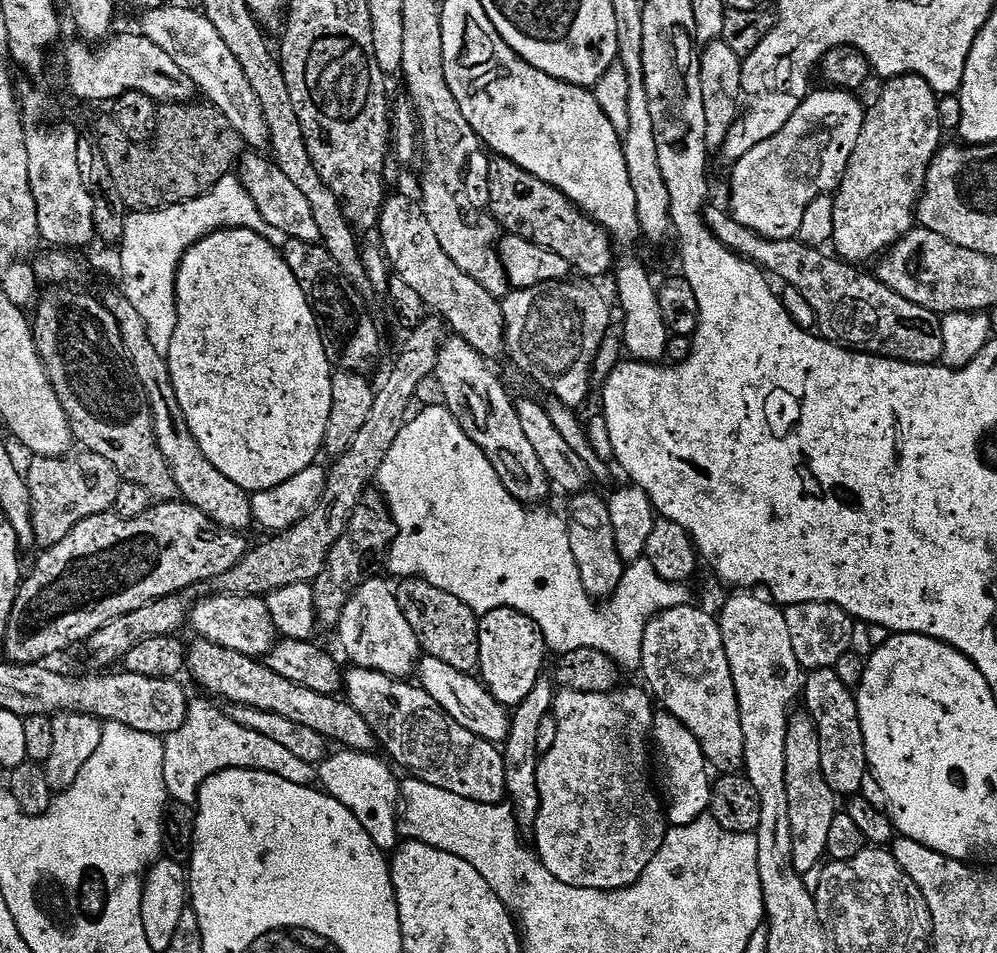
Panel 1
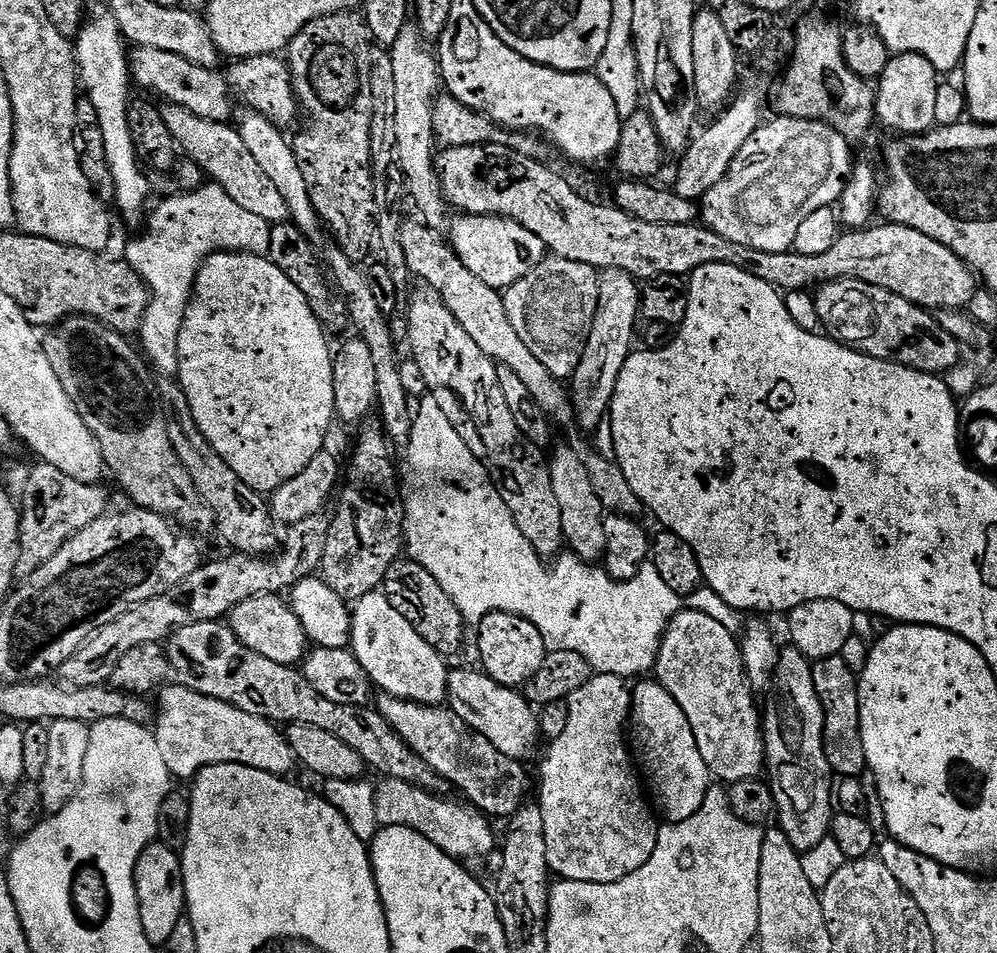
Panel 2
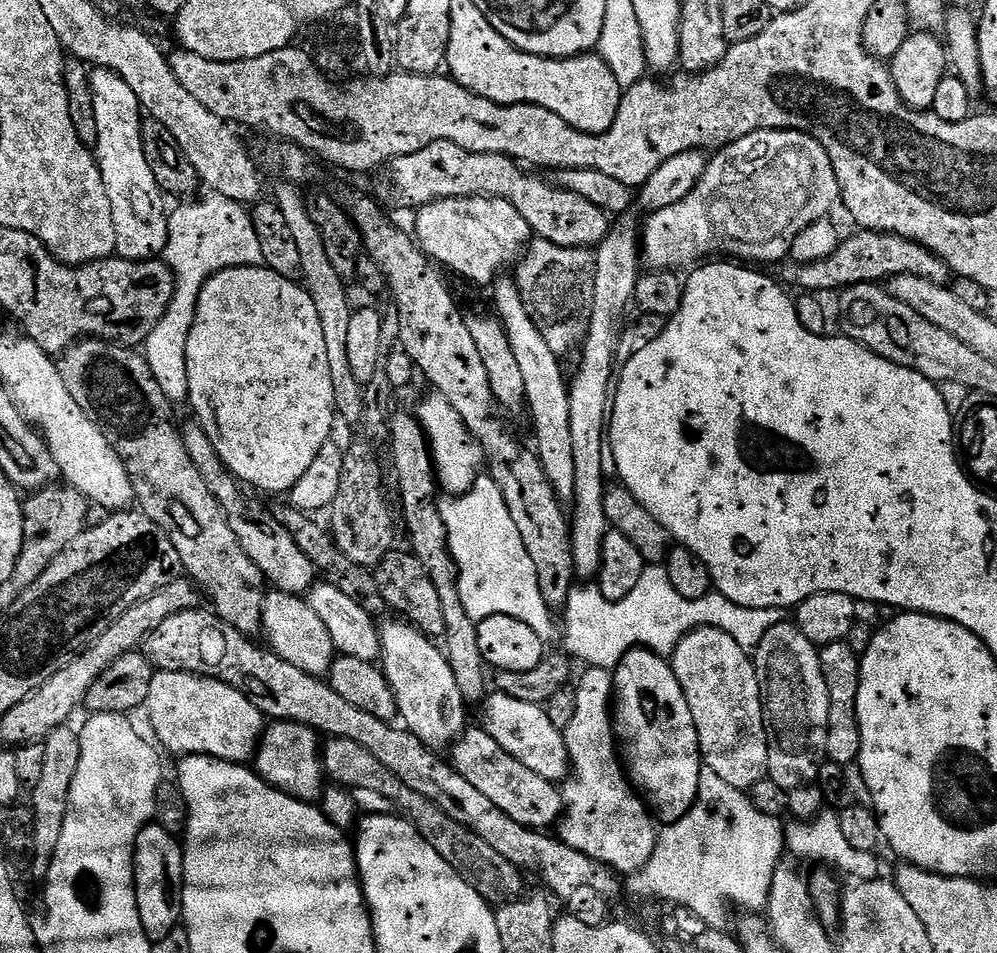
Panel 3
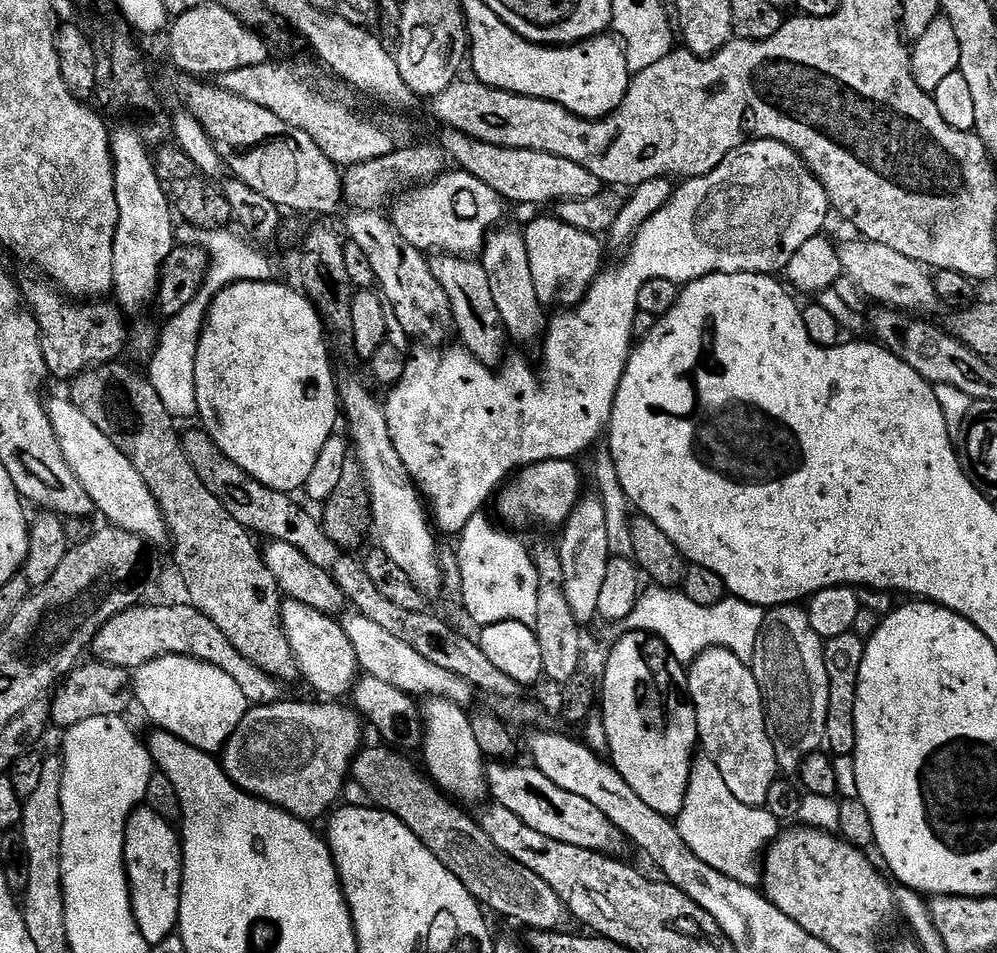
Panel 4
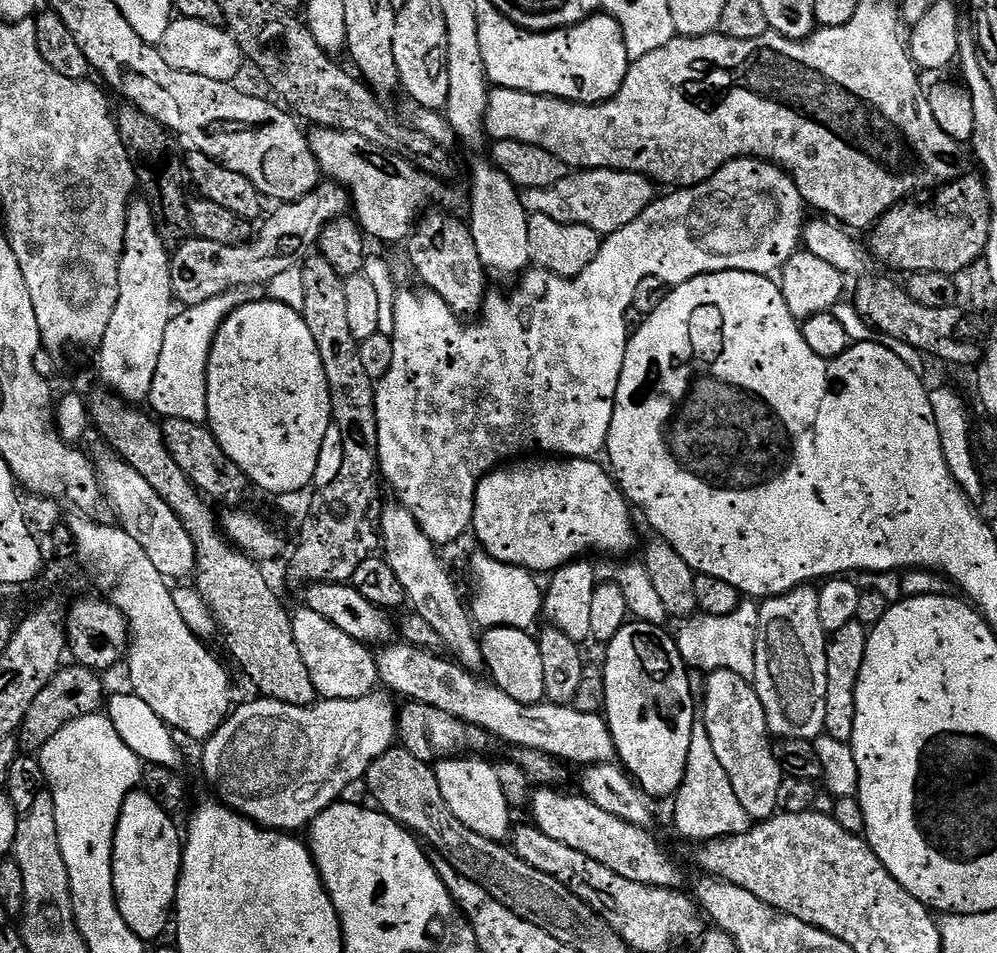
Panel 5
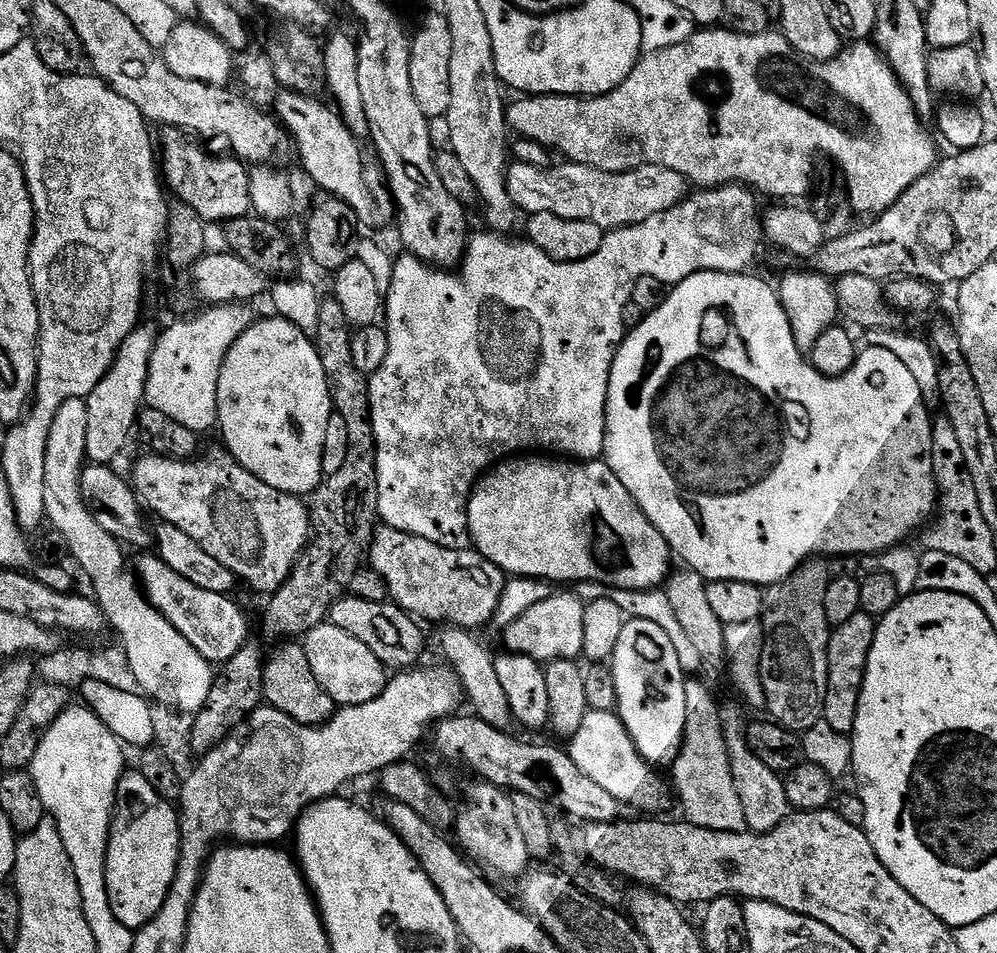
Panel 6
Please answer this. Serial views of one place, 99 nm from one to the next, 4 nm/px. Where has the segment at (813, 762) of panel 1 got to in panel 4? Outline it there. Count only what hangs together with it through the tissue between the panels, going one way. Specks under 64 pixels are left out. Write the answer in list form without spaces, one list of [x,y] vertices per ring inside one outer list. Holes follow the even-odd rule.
[[[799,603],[783,604],[765,611],[764,625],[760,628],[750,667],[761,688],[769,738],[777,756],[779,771],[784,774],[799,773],[805,760],[821,751],[825,743],[830,702],[824,641],[814,634],[807,611]]]

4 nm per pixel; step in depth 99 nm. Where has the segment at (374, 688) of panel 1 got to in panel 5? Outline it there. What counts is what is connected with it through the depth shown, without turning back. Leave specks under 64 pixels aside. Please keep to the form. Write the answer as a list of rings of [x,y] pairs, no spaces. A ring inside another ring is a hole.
[[[540,786],[531,793],[531,823],[546,834],[546,838],[554,838],[554,842],[562,842],[570,846],[570,850],[578,850],[578,854],[586,854],[586,858],[594,858],[594,862],[602,862],[614,874],[626,878],[630,882],[642,882],[646,886],[659,888],[681,887],[684,876],[676,865],[676,860],[655,840],[647,828],[639,828],[599,806],[594,806],[583,794],[567,796],[556,786]]]

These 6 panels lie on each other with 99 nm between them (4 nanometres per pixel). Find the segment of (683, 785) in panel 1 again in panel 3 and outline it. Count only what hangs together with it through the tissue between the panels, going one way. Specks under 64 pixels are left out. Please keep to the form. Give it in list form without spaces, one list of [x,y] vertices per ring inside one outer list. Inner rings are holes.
[[[632,648],[614,669],[614,731],[632,787],[661,825],[678,823],[694,806],[698,794],[702,771],[698,730],[694,726],[694,714],[690,714],[690,702],[686,702],[671,663],[649,648]]]

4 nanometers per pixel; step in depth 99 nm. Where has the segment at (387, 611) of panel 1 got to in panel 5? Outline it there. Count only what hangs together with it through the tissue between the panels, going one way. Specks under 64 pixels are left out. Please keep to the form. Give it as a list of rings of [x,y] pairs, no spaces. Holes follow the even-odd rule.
[[[469,754],[454,756],[450,760],[437,760],[434,767],[442,798],[446,798],[450,814],[454,814],[462,826],[470,826],[470,830],[474,830],[474,834],[482,834],[482,838],[501,842],[509,839],[514,828],[514,812],[508,807],[506,794],[502,794],[495,763],[487,764],[479,755]]]

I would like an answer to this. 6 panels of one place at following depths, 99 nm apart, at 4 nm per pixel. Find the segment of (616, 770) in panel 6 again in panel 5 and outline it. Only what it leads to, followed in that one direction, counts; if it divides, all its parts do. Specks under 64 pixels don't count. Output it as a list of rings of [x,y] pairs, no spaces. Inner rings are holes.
[[[403,642],[381,647],[376,656],[376,668],[380,671],[379,683],[383,687],[385,684],[389,693],[397,697],[405,696],[405,701],[438,706],[438,710],[446,710],[446,714],[454,714],[454,718],[486,730],[489,737],[501,736],[506,743],[512,744],[513,749],[533,748],[564,762],[570,760],[579,766],[613,763],[616,747],[608,729],[608,721],[603,715],[586,714],[574,706],[562,704],[516,702],[510,698],[510,694],[487,679],[479,680],[479,675],[469,672],[455,659],[443,660],[436,655],[440,654]]]

